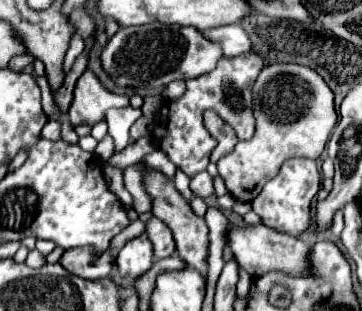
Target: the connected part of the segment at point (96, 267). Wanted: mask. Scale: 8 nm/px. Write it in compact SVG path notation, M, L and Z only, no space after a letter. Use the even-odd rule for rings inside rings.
M76 247L64 251L60 263L74 275L82 279L102 279L108 277L112 271L112 253L110 249L102 255L96 255L94 247Z

